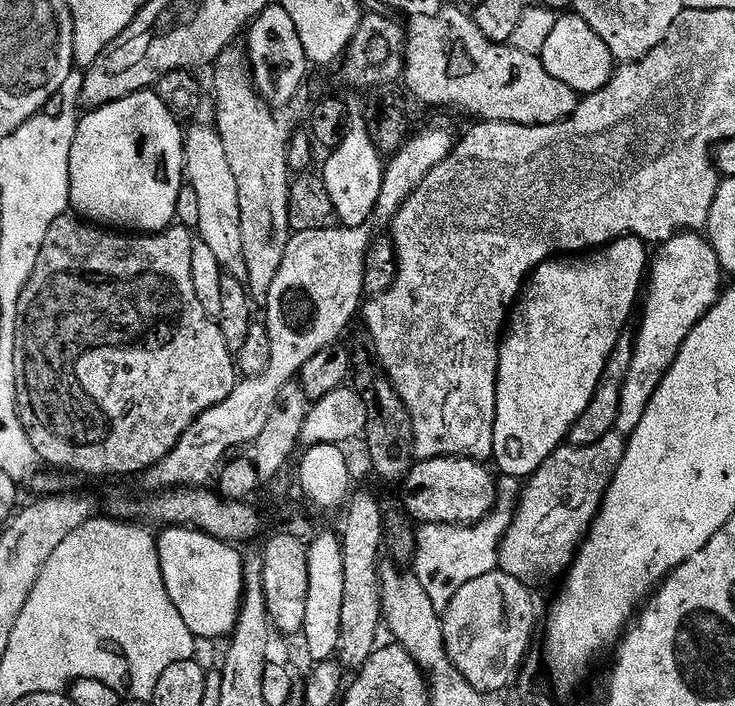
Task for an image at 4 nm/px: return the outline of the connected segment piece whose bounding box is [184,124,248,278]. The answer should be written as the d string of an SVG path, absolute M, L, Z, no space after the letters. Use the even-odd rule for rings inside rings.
M200 124L197 128L188 128L184 138L184 162L186 180L194 186L198 193L198 236L210 246L214 258L218 258L221 268L229 276L247 277L246 258L242 254L242 222L238 210L238 186L234 183L234 174L226 159L226 150L222 147L222 138L216 133L215 127Z

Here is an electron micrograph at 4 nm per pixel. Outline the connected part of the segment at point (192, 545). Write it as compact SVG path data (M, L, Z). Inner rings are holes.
M168 526L159 533L156 549L166 582L166 594L174 602L174 610L182 614L182 622L192 635L204 640L231 637L240 617L240 599L244 597L244 560L231 543L207 536L196 528Z

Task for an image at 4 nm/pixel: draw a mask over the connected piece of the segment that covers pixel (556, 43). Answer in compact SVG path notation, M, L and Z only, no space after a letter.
M575 14L557 15L554 30L550 33L546 46L542 46L539 57L546 66L546 74L558 78L558 82L566 82L566 86L570 86L570 90L578 94L602 90L602 86L610 82L614 71L610 46L606 46L606 42L602 42L602 38L591 26Z

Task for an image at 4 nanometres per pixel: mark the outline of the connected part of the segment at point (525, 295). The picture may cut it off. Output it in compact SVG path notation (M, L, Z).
M622 236L587 254L545 260L531 273L500 341L492 460L506 475L533 476L538 466L567 441L574 422L590 406L618 338L627 329L624 327L632 316L632 307L637 307L641 299L649 268L649 245L636 236Z

